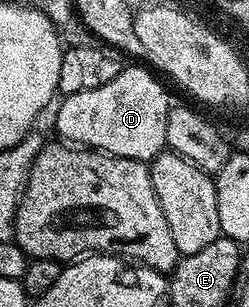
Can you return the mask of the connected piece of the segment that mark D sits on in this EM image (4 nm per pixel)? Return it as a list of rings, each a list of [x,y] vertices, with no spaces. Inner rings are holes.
[[[138,65],[131,69],[130,66],[124,67],[120,75],[116,75],[112,83],[104,83],[104,87],[63,96],[62,106],[54,117],[54,125],[62,136],[59,138],[78,147],[111,153],[114,157],[147,163],[153,161],[167,148],[166,120],[172,100],[166,94],[165,87],[157,81],[159,78],[149,68],[146,69]]]

